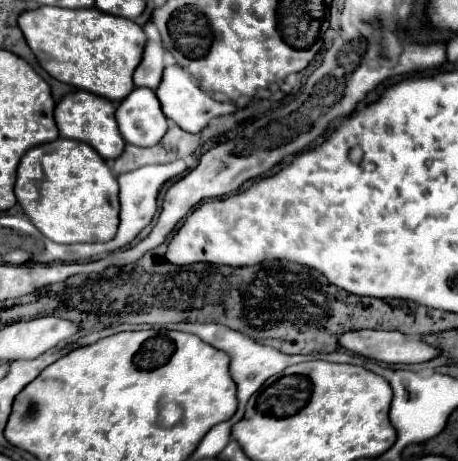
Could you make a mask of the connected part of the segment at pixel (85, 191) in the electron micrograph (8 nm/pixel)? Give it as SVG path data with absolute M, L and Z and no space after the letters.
M58 138L30 148L18 164L16 198L30 222L60 244L108 242L118 228L118 184L104 158L78 140Z

